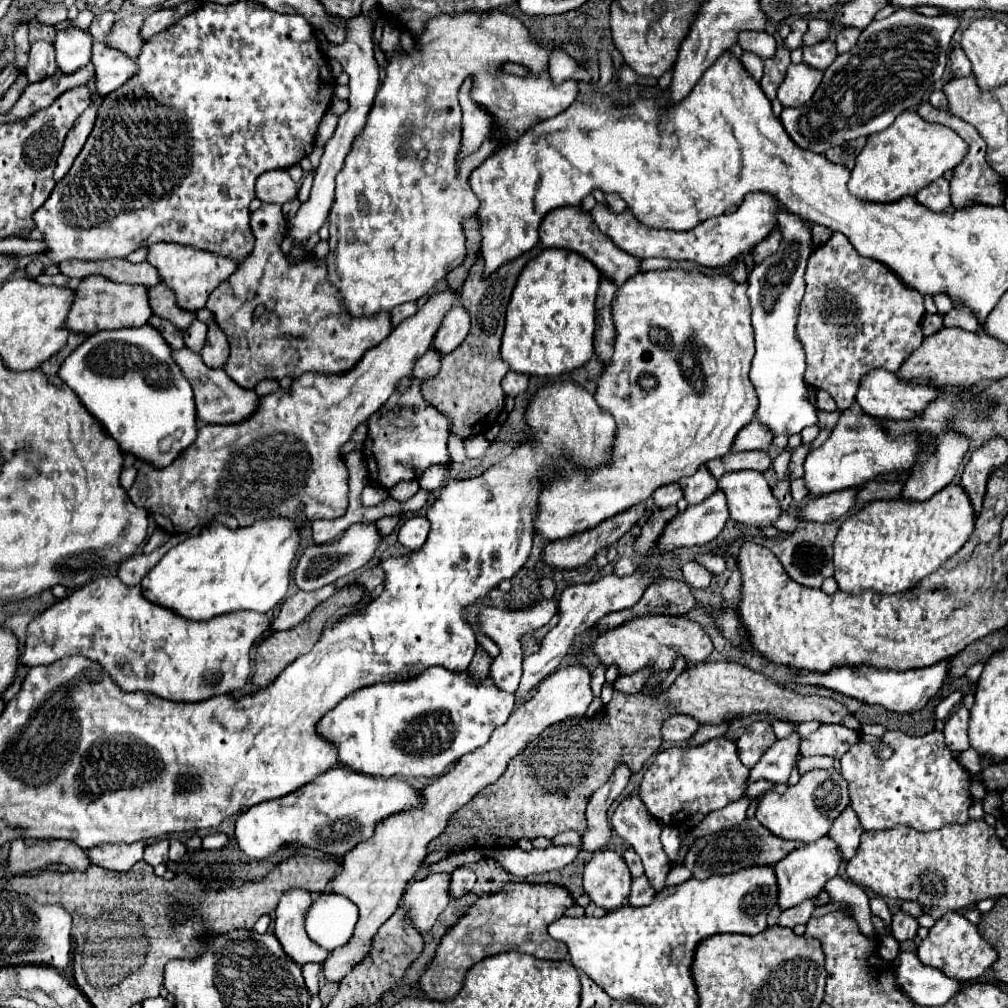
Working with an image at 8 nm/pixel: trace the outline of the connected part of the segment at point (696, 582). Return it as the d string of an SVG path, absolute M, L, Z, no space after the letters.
M689 560L681 570L683 570L685 582L691 588L707 588L711 584L711 574L703 566L699 566L697 562L693 562L693 560Z

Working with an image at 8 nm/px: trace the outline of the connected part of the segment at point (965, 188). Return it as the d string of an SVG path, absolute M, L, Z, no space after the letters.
M923 102L923 104L917 108L917 114L919 114L923 120L927 120L927 122L937 122L937 124L941 124L941 126L951 128L951 130L957 132L957 134L967 142L967 146L969 146L969 150L967 150L963 162L961 162L959 166L955 166L955 170L953 170L953 178L951 178L951 204L953 204L955 208L967 206L967 204L971 204L971 202L975 202L975 200L987 202L989 206L991 206L991 204L993 204L993 206L1003 204L1003 200L1005 200L1005 196L1007 196L1007 186L1003 186L1003 178L999 178L999 174L987 164L987 160L985 160L985 142L983 142L983 138L979 136L979 132L977 132L971 124L967 124L967 122L955 118L953 114L949 114L949 112L945 112L945 110L933 108L929 102Z

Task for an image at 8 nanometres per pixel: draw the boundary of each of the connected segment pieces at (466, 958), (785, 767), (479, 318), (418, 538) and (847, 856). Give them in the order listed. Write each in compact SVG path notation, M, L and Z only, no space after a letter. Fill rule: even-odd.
M515 882L507 884L499 894L481 896L471 910L443 936L431 966L421 976L421 988L433 1000L451 1000L463 988L465 974L471 966L483 958L509 950L517 950L539 960L563 960L567 956L567 948L563 942L557 942L547 934L547 926L559 920L565 910L571 908L571 904L573 898L569 892L551 884Z
M797 732L789 734L783 740L777 740L771 746L771 750L767 750L767 754L763 754L759 764L751 768L751 776L749 776L747 784L755 782L759 778L769 778L775 784L785 784L789 780L789 774L793 770L795 758L797 758L799 742L801 742L801 736Z
M537 246L529 254L501 266L495 274L491 274L491 278L483 278L483 258L479 256L459 294L463 308L471 316L471 330L467 338L451 354L443 356L439 372L421 384L421 396L425 398L425 402L437 408L445 418L449 418L451 432L461 438L487 432L487 428L503 412L505 394L501 390L501 378L511 370L507 362L503 362L499 350L505 324L505 310L519 272L527 264L527 260L535 256L539 250L541 248ZM473 416L483 416L483 418L473 418Z
M413 516L413 518L405 520L405 524L399 528L399 542L407 550L421 548L423 542L427 540L427 532L429 532L427 518L425 516Z
M847 806L847 810L833 822L827 836L837 844L841 858L847 862L857 854L861 832L863 832L863 828L859 826L857 814L853 814L851 806Z

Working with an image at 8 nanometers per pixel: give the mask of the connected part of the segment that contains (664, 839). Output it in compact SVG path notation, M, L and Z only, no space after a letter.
M663 826L660 840L669 860L683 864L684 860L681 860L678 854L681 839L676 828L673 826Z

